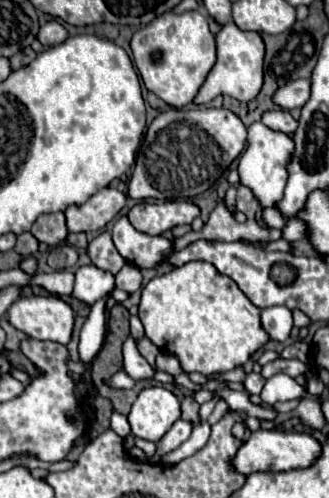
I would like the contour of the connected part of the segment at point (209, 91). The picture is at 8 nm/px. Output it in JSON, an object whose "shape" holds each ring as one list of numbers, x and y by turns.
{"shape":[[233,22,225,24,217,34,217,62,209,72,205,84,195,96,193,104,201,106,217,98,219,94,227,94,235,100,249,102,263,88,263,60,265,60,265,44,259,32,241,32]]}

